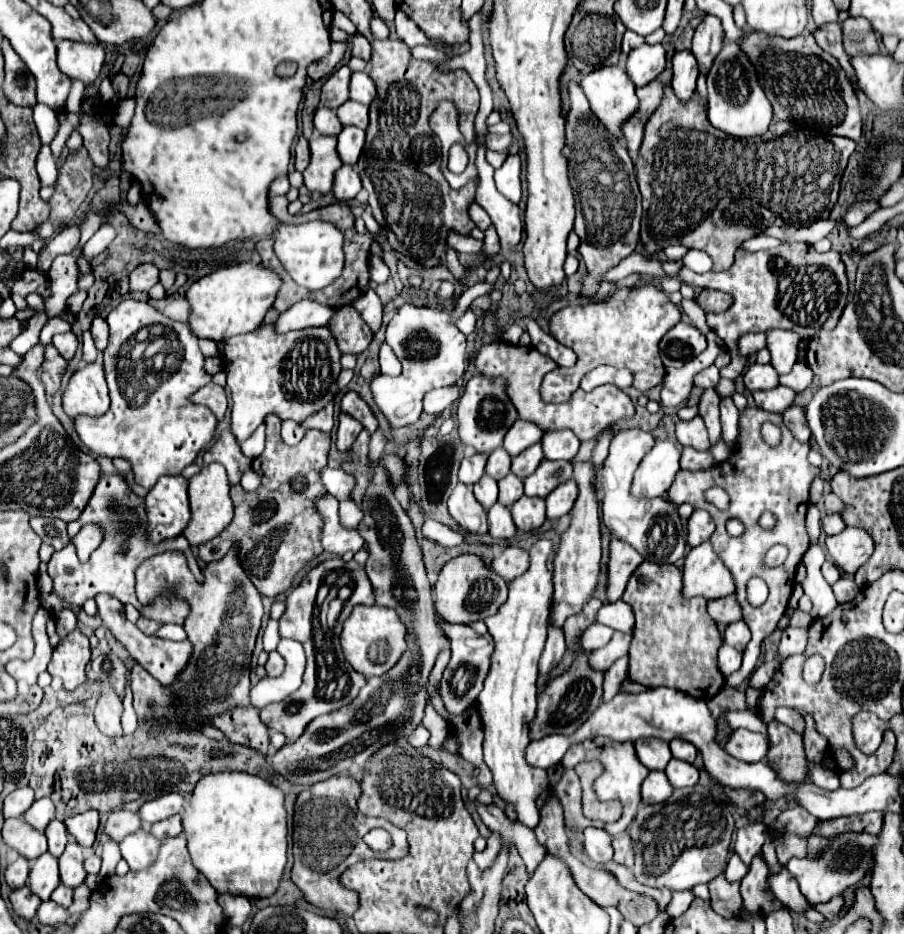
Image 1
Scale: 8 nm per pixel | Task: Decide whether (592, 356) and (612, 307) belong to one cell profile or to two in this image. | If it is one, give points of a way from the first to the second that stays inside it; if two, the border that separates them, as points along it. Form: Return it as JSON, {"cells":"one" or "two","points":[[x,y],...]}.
{"cells":"one","points":[[607,333]]}

